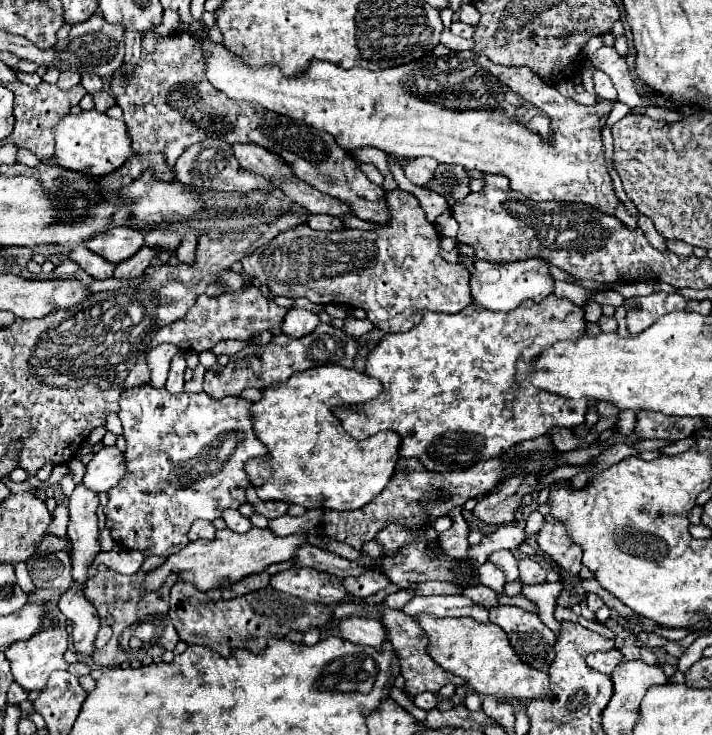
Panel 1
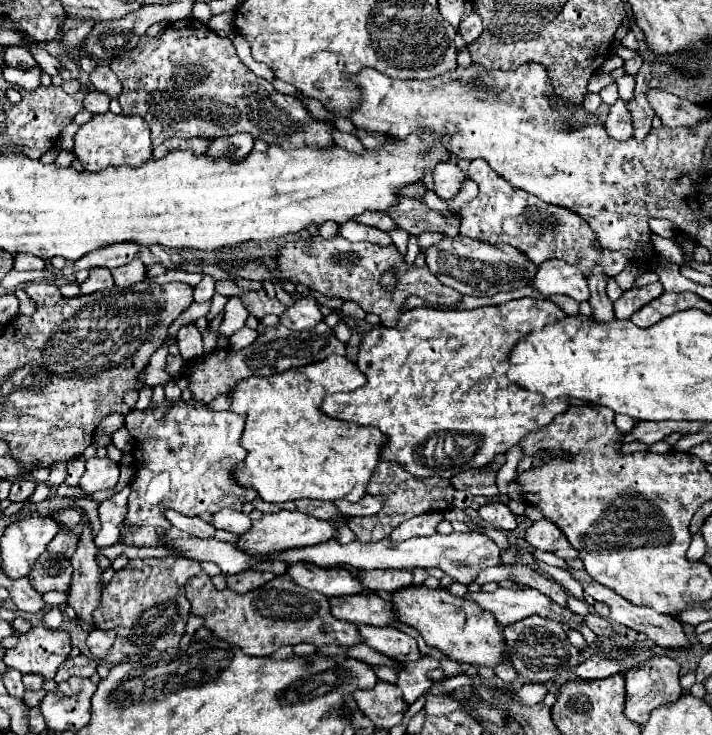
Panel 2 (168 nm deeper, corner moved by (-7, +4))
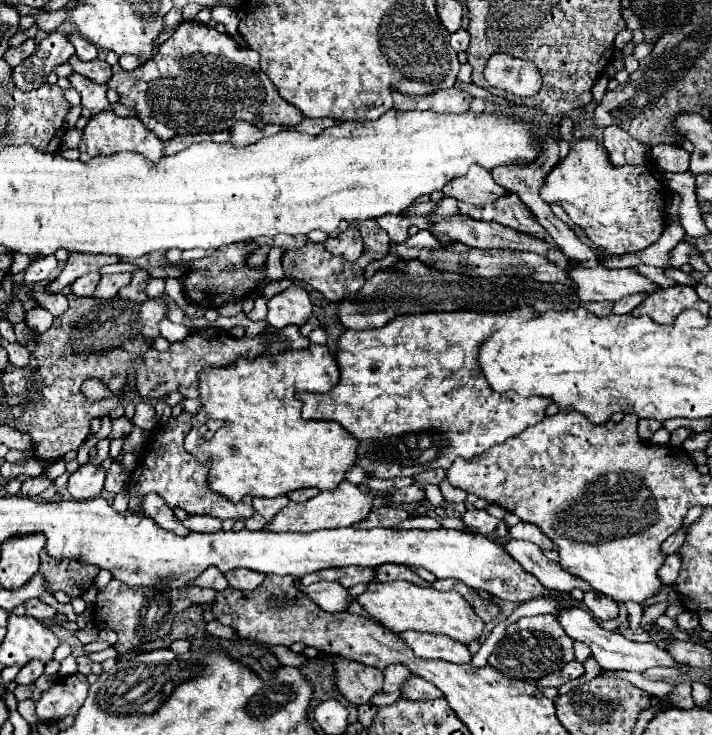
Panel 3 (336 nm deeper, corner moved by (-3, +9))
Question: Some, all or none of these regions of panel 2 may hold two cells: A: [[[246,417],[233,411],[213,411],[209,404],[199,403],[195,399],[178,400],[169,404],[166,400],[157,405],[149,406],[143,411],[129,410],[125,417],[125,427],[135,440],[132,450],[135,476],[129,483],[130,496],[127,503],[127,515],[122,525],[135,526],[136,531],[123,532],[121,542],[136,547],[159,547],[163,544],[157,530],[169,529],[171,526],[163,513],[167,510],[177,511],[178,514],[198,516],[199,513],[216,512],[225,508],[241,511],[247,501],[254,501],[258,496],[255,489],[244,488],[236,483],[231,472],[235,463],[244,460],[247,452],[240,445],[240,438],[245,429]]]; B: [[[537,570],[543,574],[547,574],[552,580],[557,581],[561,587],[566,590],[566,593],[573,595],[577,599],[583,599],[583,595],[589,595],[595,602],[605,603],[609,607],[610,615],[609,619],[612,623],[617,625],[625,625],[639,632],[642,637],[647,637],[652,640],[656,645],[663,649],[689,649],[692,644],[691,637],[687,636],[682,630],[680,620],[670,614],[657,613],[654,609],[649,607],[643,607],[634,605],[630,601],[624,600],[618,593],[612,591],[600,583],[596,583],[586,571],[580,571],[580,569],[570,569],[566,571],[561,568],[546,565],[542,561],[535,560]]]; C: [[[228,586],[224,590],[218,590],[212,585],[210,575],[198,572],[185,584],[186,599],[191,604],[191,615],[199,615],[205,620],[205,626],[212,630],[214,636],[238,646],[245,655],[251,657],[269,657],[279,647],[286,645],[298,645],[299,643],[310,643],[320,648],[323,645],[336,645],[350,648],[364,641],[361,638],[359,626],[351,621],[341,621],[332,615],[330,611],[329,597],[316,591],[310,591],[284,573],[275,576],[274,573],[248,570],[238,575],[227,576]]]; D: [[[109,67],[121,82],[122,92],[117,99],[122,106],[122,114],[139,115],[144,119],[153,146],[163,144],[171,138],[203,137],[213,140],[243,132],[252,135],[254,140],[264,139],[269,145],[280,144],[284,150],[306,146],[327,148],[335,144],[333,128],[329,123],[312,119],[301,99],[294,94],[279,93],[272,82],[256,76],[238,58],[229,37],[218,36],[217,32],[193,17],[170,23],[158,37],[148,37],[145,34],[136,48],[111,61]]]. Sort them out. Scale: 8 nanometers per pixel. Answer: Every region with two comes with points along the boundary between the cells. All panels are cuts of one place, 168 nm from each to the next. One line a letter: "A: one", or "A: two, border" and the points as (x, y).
A: one
B: two, border (569, 571), (569, 574), (582, 587), (584, 593)
C: two, border (274, 577), (258, 588), (247, 592), (237, 593), (226, 588)
D: one

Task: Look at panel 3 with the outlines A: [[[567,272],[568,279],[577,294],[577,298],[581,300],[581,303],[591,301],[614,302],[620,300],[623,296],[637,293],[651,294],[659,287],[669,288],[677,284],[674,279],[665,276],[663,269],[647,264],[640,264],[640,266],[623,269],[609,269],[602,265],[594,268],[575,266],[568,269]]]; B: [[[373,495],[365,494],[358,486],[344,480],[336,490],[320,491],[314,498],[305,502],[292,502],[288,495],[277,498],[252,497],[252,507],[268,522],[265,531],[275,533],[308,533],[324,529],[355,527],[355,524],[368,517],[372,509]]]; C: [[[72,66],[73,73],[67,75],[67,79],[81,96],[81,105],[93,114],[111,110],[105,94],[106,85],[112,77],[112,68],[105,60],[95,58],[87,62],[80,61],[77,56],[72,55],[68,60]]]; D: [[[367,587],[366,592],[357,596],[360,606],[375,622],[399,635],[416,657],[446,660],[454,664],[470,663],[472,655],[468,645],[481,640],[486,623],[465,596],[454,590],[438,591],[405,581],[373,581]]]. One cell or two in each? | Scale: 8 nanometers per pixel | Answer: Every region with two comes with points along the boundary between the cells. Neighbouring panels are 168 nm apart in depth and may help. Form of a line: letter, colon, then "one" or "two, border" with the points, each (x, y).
A: two, border (630, 269), (637, 271), (659, 286)
B: two, border (291, 501), (279, 510), (268, 521)
C: two, border (73, 72), (80, 73), (105, 86)
D: two, border (399, 635), (403, 631), (410, 629), (442, 634), (467, 645)

